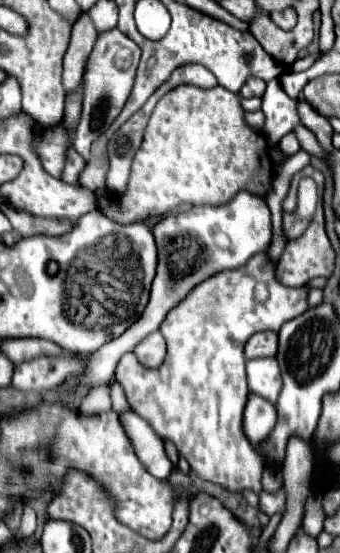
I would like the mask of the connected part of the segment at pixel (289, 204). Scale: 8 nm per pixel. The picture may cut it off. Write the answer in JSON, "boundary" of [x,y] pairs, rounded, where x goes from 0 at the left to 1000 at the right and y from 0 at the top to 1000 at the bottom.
{"boundary":[[[888,311],[871,315],[865,325],[859,325],[853,347],[847,347],[841,362],[835,362],[835,380],[841,380],[841,383],[865,383],[865,376],[871,376],[871,344],[876,344],[876,329],[882,329],[882,322],[888,322]]]}

